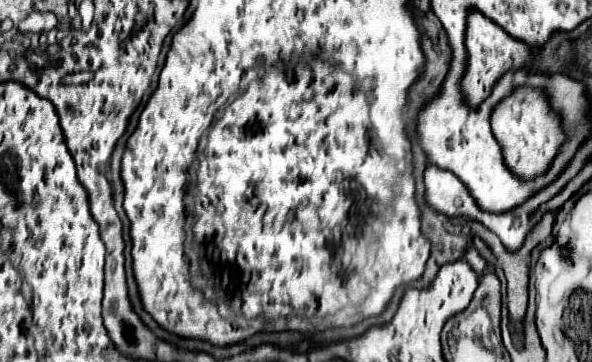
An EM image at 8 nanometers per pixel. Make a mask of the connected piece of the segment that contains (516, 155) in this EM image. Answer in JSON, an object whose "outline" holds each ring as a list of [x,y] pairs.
{"outline":[[[515,87],[511,95],[495,105],[491,113],[491,131],[501,147],[505,167],[525,181],[543,175],[565,143],[563,119],[551,109],[549,93],[533,87]]]}

